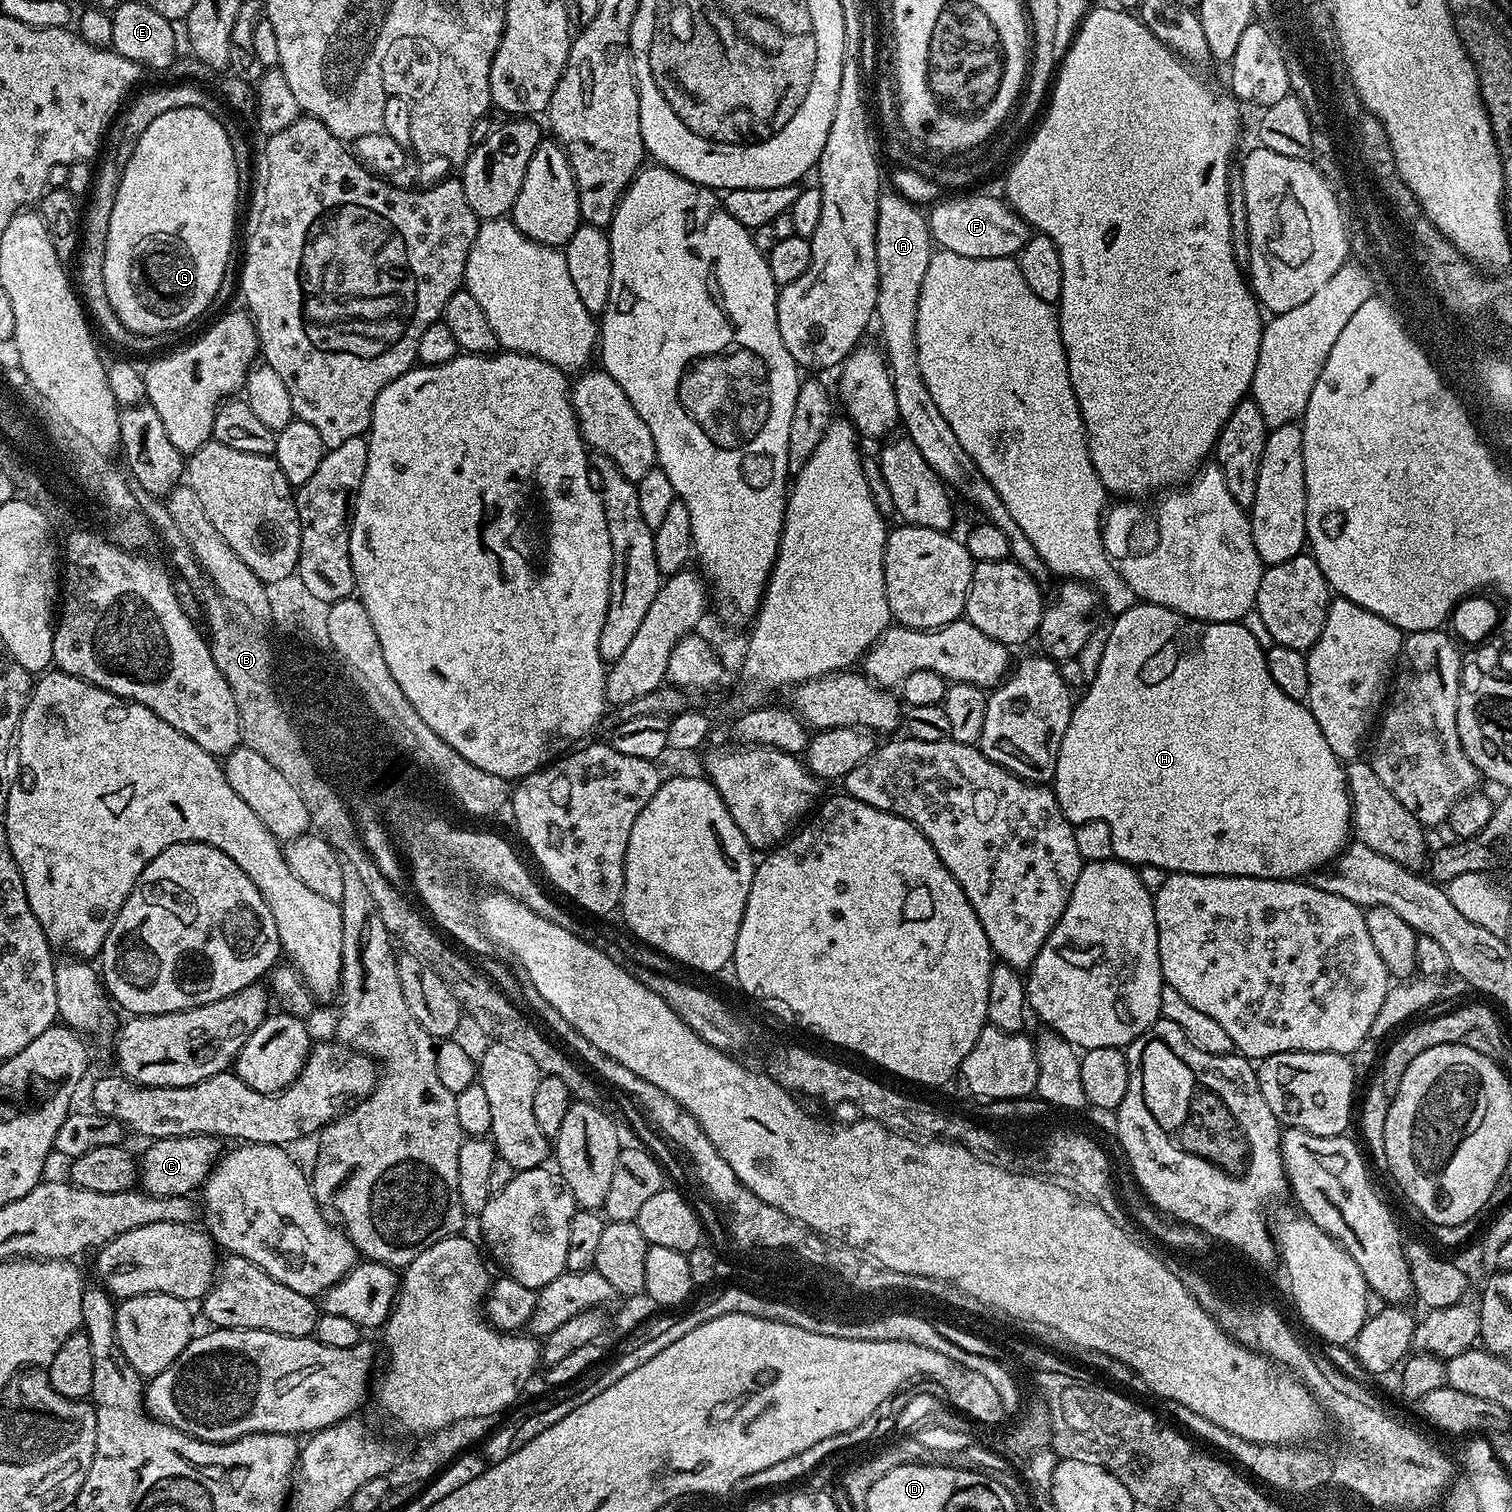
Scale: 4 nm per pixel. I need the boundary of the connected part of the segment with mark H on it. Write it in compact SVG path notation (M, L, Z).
M1143 602L1133 604L1130 610L1119 613L1113 620L1116 621L1104 640L1096 673L1092 681L1091 676L1087 681L1089 684L1088 689L1087 684L1083 689L1084 697L1075 701L1070 726L1066 726L1066 734L1062 734L1062 746L1056 759L1054 791L1058 806L1069 824L1085 824L1087 820L1106 822L1114 838L1112 855L1115 859L1133 866L1158 866L1168 873L1300 880L1313 870L1331 865L1350 840L1352 800L1348 797L1345 765L1336 757L1334 750L1330 750L1330 742L1326 742L1322 726L1314 722L1314 714L1307 703L1286 698L1286 694L1278 690L1274 678L1270 678L1270 670L1266 670L1266 649L1258 646L1248 627L1243 622L1206 624L1203 620L1192 620L1166 606Z

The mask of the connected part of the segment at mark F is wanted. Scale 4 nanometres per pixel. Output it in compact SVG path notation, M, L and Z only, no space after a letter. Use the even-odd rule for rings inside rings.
M956 194L953 200L944 200L941 204L936 204L932 208L932 212L927 213L928 230L932 233L932 239L945 252L953 252L954 254L962 254L966 258L1012 258L1021 252L1026 246L1030 235L1028 223L1023 220L1011 206L1008 205L999 195L996 196L964 196L968 194Z

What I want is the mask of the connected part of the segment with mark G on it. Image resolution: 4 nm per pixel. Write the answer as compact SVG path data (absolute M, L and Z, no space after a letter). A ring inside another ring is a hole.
M175 108L174 110L166 110L166 114L154 118L154 122L150 122L150 126L146 126L146 130L142 134L142 138L138 138L137 145L134 146L134 152L130 155L129 161L126 162L124 173L120 179L118 186L118 194L114 198L114 211L110 214L110 230L106 234L106 258L104 259L104 282L106 284L106 298L110 300L110 306L114 310L114 314L121 322L122 326L128 331L132 331L136 335L150 335L153 338L169 333L176 334L179 328L184 328L187 324L192 324L208 307L213 307L216 295L220 288L225 287L226 280L224 275L228 272L228 259L232 256L232 239L236 236L236 199L241 199L242 193L238 190L238 166L234 166L234 150L236 149L230 142L228 137L228 128L226 124L220 121L219 115L207 112L201 108Z

